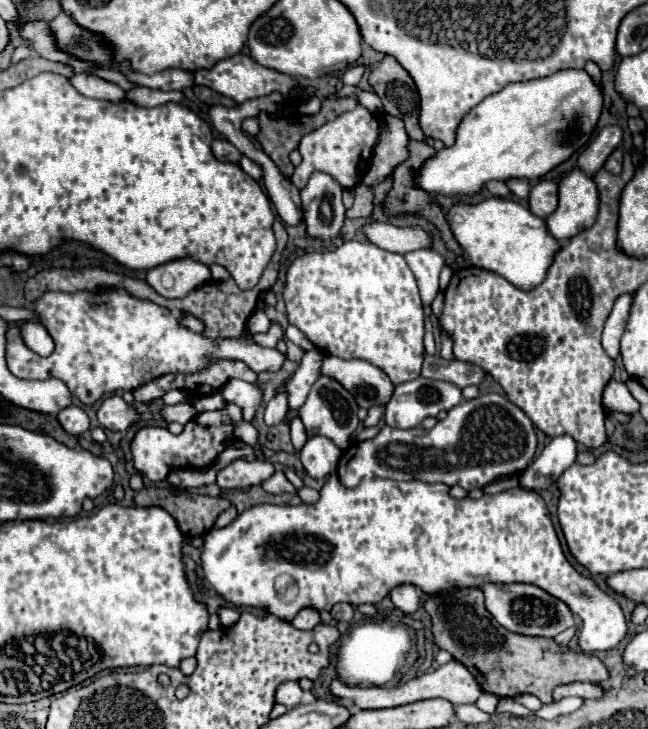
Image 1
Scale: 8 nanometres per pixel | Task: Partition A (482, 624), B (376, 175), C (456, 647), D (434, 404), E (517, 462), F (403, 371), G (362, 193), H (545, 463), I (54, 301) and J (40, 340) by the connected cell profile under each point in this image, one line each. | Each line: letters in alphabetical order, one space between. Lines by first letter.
A C
B
D
E
F
G
H
I
J

